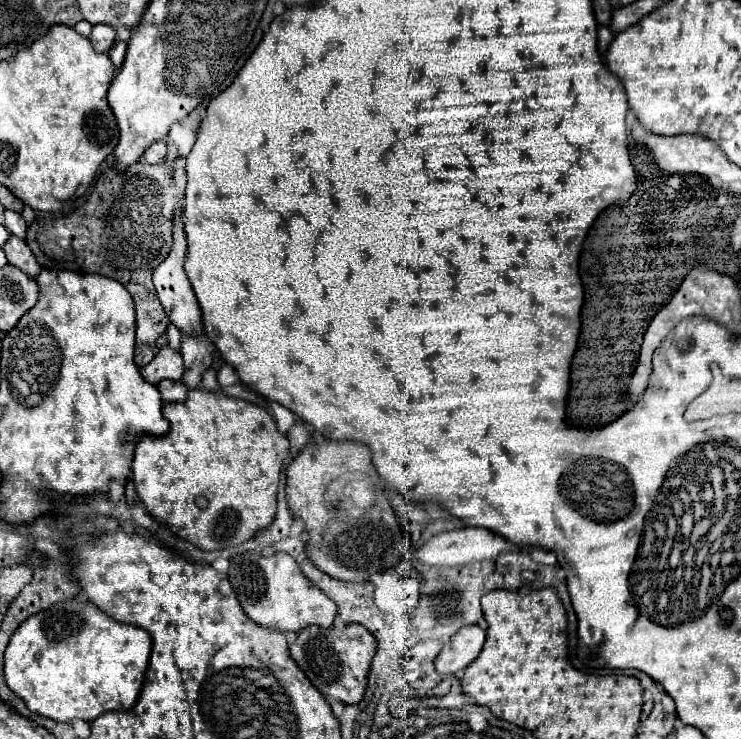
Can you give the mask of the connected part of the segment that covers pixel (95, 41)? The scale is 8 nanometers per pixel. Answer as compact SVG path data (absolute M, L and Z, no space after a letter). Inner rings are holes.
M97 23L97 27L91 29L89 41L95 47L95 51L109 51L113 41L117 39L113 27L105 27L105 23Z

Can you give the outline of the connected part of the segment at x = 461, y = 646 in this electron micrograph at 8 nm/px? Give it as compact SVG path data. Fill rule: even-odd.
M465 625L461 627L441 649L435 659L435 667L441 673L459 675L475 657L481 653L487 631L481 625Z

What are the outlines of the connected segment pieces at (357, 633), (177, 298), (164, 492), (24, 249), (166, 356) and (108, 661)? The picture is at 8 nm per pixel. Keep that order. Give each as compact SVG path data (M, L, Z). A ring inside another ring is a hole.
M345 625L341 629L337 627L305 627L305 631L297 631L295 641L289 645L289 653L293 657L293 661L303 669L303 673L309 677L309 681L327 697L327 699L337 699L341 703L359 703L363 697L363 691L367 687L367 673L369 673L369 665L371 659L375 655L377 643L373 639L373 635L361 627L361 625Z
M177 209L173 217L173 245L167 255L167 259L153 271L153 283L159 295L159 301L173 325L179 327L181 333L187 331L201 331L201 309L195 299L195 291L185 275L185 261L187 261L187 239L185 239L185 227L183 227L183 211Z
M193 389L181 403L165 403L163 417L171 425L169 431L159 437L137 437L131 461L137 495L153 517L169 523L171 531L205 551L235 547L275 519L279 475L289 455L289 437L277 431L273 417L265 409L223 393Z
M11 235L11 237L7 239L7 243L3 245L3 251L5 251L7 261L9 261L11 265L15 265L17 269L25 271L25 273L27 273L29 277L33 277L33 279L39 275L41 265L37 263L33 251L27 247L27 243L25 243L23 239Z
M169 345L161 347L155 355L155 359L145 367L141 369L143 377L149 379L151 383L159 383L163 379L181 379L183 375L183 359L181 359L181 353L171 349Z
M75 597L53 605L51 609L39 611L21 623L5 649L5 681L19 697L23 697L33 713L65 723L75 717L93 721L101 713L129 711L135 705L149 665L149 653L151 637L147 631L119 623L83 597Z

